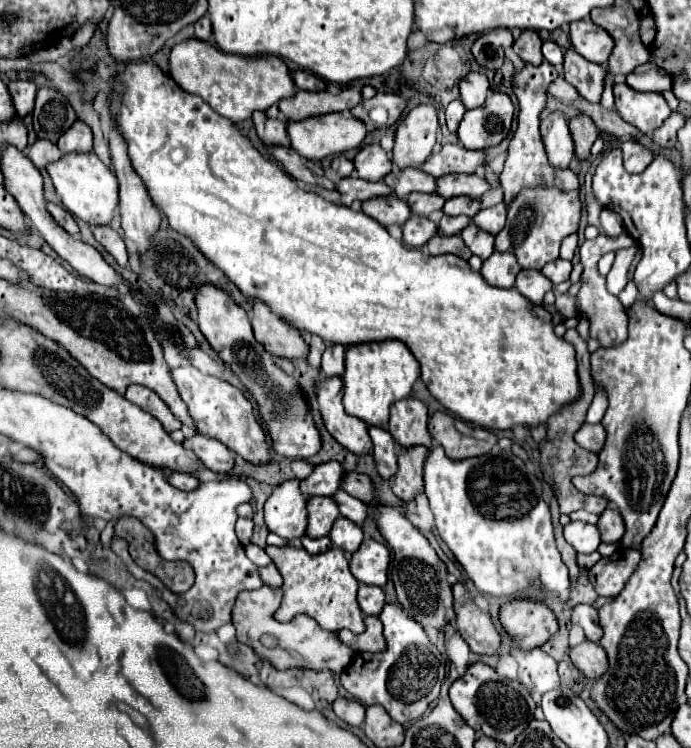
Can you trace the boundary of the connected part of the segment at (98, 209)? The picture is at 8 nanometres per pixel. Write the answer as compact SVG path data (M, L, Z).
M65 153L55 163L49 163L47 173L55 185L57 195L61 197L61 203L67 211L71 211L75 217L87 221L89 225L105 225L113 219L115 207L119 203L117 197L117 177L113 171L93 153Z

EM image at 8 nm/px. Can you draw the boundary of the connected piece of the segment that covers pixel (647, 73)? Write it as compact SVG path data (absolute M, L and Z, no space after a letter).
M653 63L639 65L631 75L627 75L627 85L635 91L669 91L671 89L671 77L665 71L659 71Z

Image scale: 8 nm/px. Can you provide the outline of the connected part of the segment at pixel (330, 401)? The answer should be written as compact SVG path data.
M321 375L315 381L319 413L323 417L327 431L333 435L337 443L341 443L345 449L349 449L355 455L363 455L371 449L367 423L345 413L341 403L341 389L343 389L341 377Z

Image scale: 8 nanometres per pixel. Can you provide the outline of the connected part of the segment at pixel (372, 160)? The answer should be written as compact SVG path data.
M377 143L363 145L359 149L359 153L355 155L353 163L355 163L357 175L367 181L381 181L383 175L387 175L391 171L389 155Z

